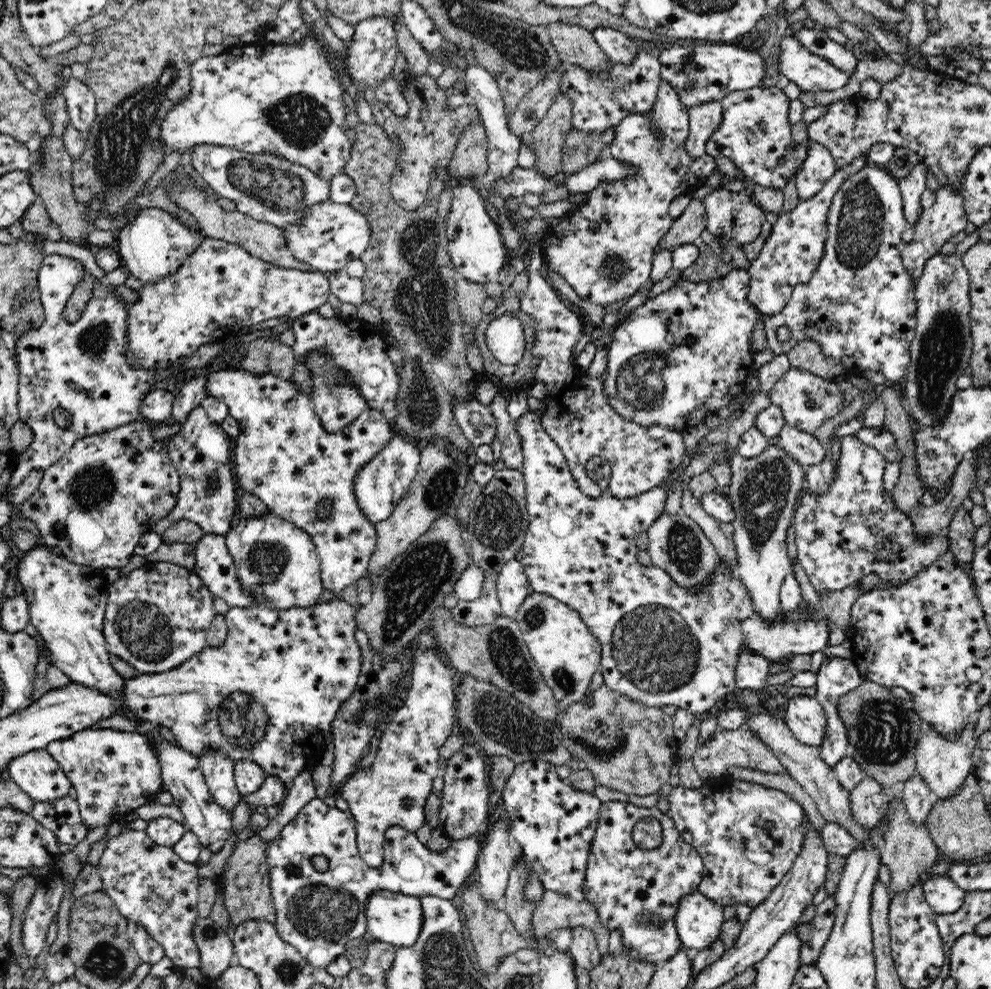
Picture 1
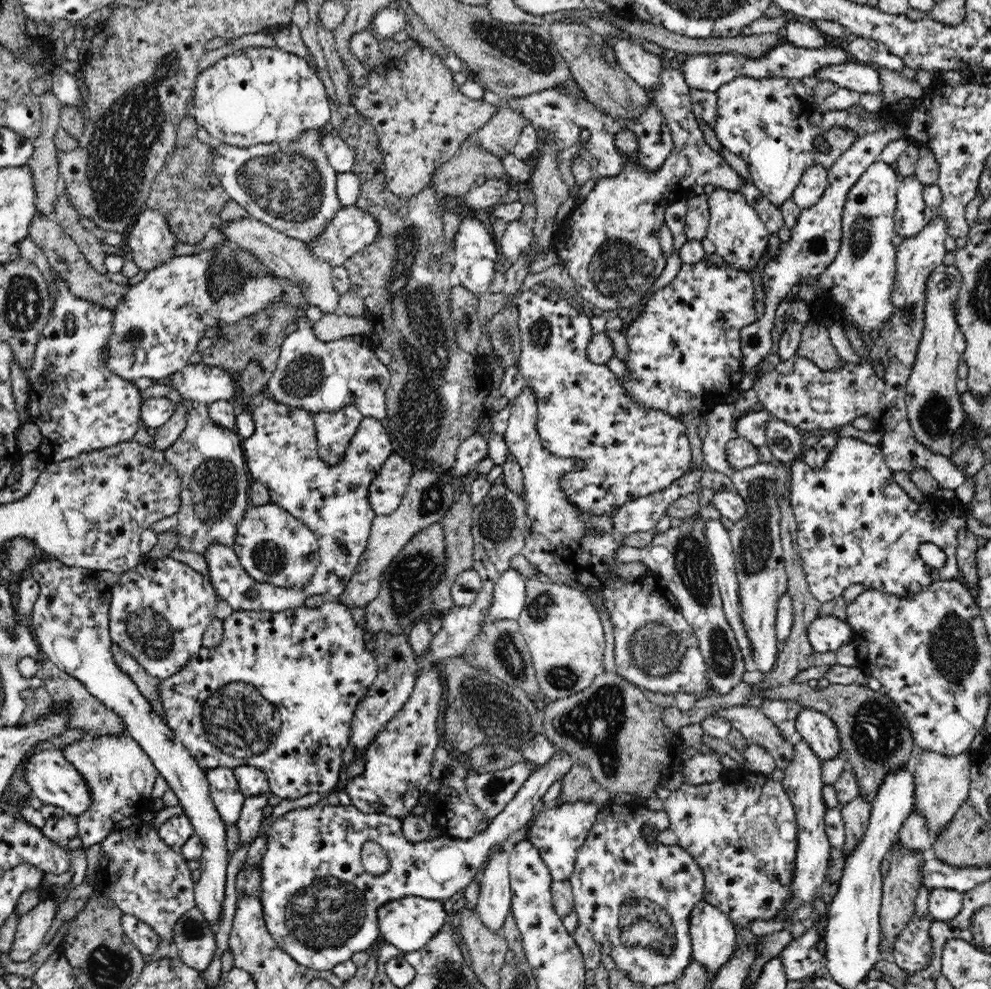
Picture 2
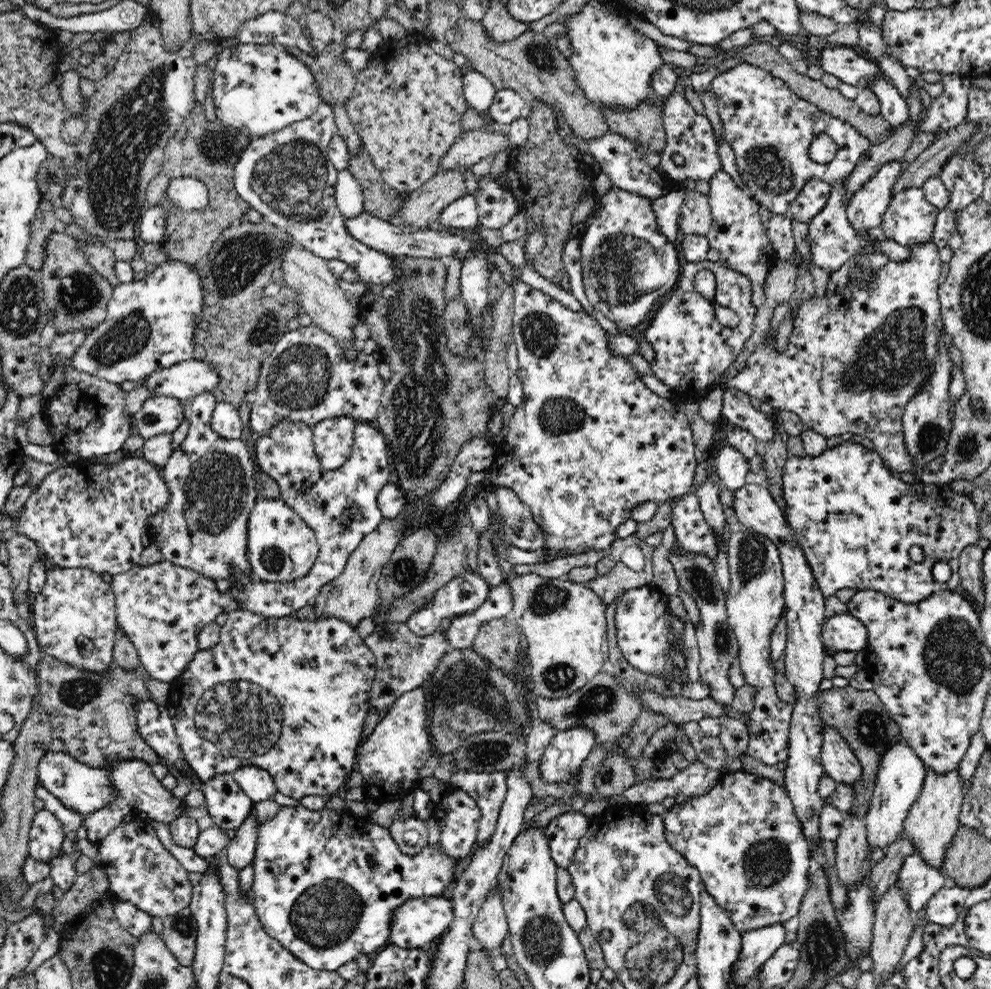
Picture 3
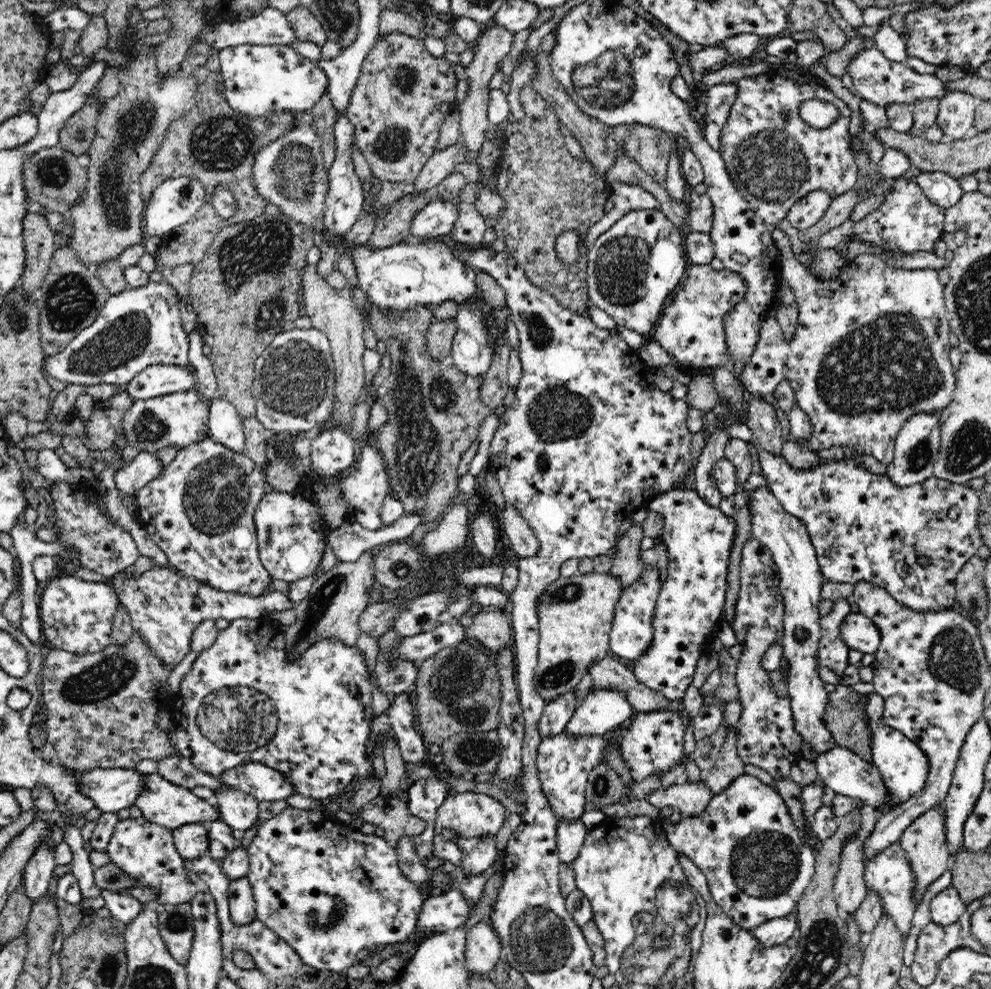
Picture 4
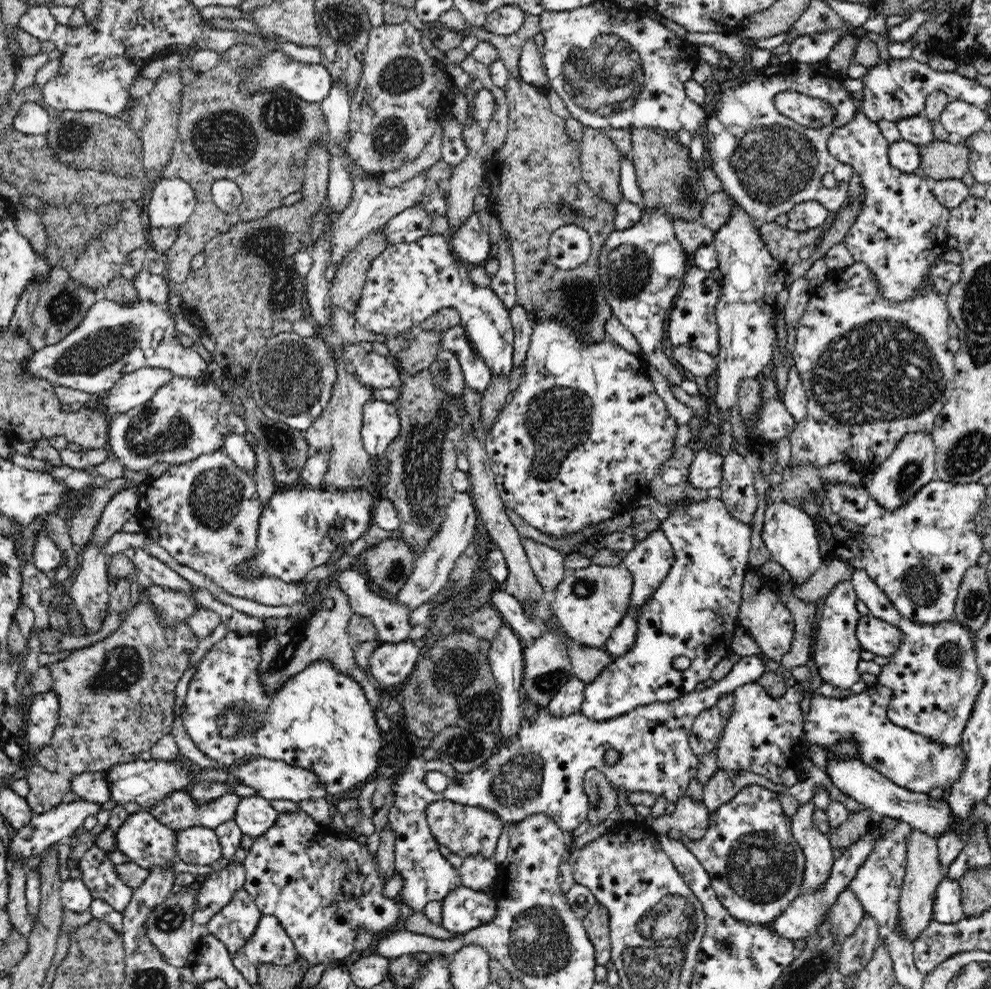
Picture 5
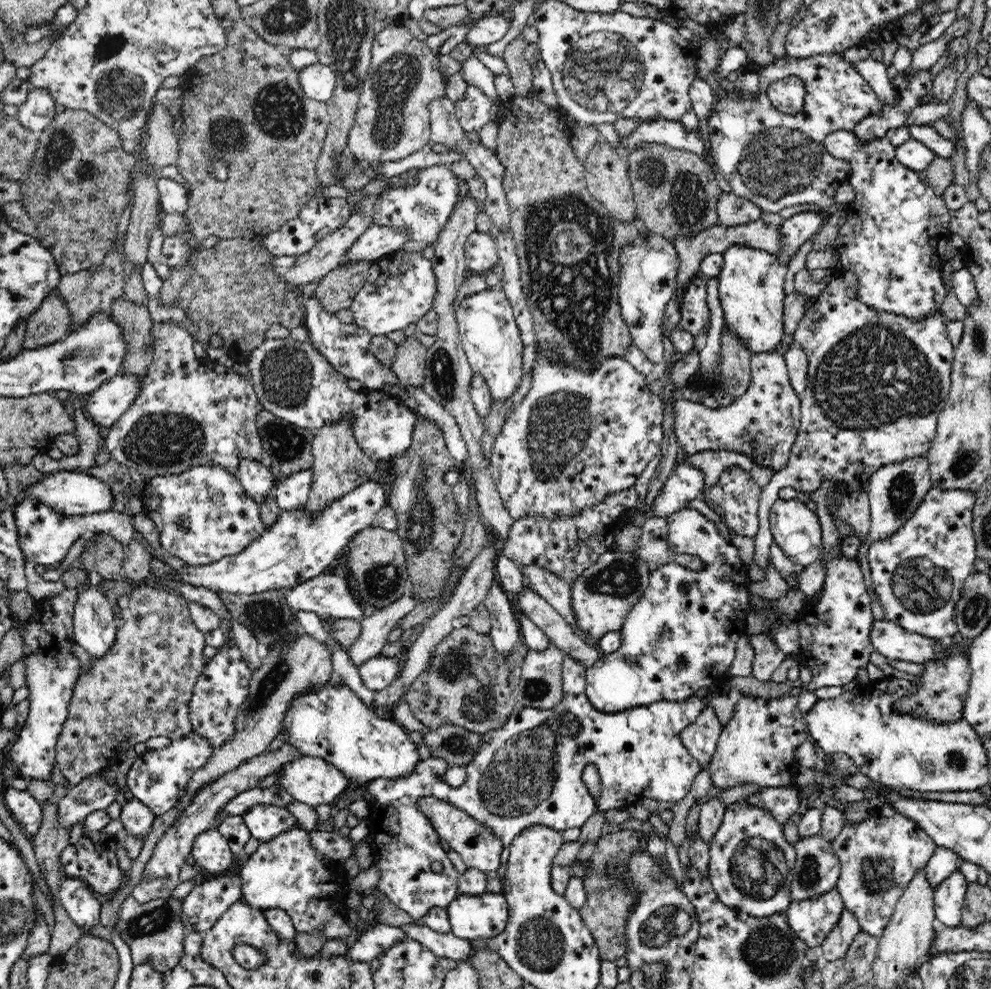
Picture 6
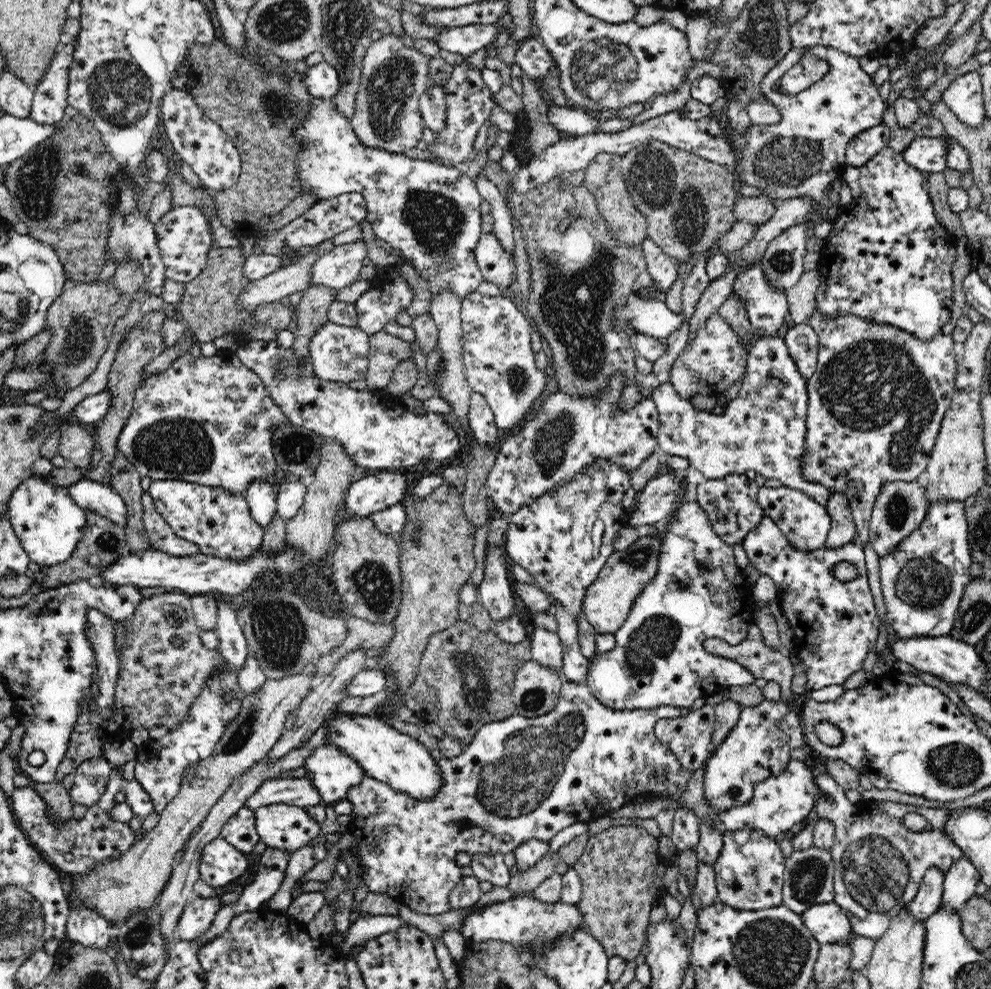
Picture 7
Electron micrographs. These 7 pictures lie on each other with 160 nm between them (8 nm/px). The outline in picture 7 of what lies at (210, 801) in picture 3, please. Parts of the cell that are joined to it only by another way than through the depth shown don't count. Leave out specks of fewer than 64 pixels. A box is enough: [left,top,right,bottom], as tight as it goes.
[254,804,323,853]

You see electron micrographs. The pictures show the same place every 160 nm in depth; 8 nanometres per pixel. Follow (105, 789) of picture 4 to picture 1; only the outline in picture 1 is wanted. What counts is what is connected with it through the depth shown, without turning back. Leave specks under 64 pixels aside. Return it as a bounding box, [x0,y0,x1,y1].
[6,748,71,801]

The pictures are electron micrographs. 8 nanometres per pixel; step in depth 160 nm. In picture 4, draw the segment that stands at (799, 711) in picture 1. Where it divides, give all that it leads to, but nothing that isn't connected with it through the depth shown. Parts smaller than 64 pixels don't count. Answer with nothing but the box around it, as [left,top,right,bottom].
[814,745,888,808]

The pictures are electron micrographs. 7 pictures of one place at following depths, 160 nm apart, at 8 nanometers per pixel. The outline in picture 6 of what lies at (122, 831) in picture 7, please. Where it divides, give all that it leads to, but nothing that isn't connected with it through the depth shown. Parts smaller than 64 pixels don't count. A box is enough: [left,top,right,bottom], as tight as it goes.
[4,786,125,896]

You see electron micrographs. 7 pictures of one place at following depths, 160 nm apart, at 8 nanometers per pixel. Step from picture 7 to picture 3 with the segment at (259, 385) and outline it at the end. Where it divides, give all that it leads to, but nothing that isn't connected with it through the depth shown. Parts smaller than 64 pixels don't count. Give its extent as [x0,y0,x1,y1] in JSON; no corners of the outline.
[132,395,188,440]

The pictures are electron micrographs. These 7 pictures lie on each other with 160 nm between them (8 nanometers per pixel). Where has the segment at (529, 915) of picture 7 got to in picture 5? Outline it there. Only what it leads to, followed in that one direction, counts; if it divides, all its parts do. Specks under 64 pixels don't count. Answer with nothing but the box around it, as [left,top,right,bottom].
[442,886,496,933]

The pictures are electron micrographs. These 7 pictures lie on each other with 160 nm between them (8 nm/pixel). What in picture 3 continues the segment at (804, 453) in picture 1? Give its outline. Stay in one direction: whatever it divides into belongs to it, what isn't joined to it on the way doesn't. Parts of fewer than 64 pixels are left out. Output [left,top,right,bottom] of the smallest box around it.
[721,388,776,441]

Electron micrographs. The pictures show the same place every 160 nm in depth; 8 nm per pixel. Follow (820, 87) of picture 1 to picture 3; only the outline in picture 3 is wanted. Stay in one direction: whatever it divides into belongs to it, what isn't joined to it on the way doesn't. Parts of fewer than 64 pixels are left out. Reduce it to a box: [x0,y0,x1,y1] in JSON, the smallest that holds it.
[865,77,909,126]

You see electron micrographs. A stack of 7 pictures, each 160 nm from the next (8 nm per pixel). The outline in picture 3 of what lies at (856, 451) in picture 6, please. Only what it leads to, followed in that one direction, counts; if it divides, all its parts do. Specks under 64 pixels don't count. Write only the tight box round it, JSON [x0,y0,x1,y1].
[720,198,943,474]

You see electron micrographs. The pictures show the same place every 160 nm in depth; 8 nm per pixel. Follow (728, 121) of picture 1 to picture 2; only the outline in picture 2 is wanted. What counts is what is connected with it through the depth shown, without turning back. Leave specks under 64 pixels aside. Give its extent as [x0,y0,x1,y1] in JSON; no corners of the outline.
[714,78,857,207]

